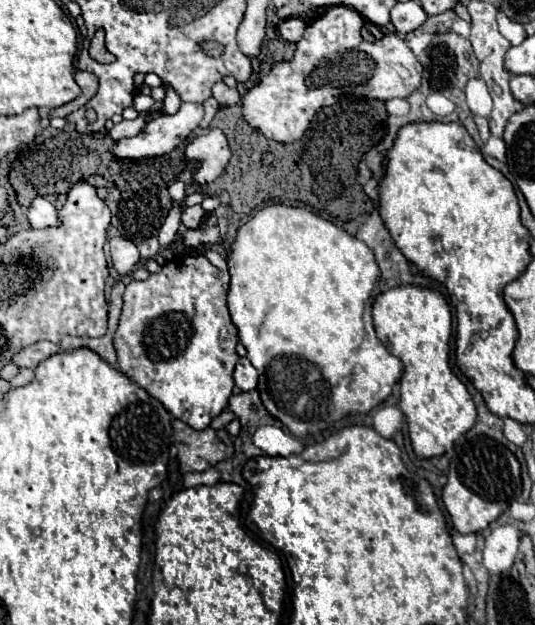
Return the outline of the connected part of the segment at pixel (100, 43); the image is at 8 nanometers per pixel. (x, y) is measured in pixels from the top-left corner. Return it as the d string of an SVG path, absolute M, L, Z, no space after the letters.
M99 29L91 40L89 47L90 56L100 63L111 63L115 60L115 56L111 54L105 47L105 31Z

